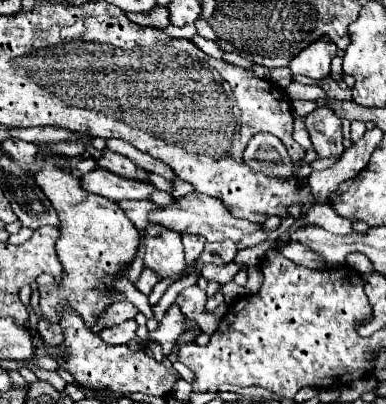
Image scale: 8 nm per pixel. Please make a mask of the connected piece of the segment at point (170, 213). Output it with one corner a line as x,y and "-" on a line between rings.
193,192
193,194
187,194
187,196
183,196
183,198
177,198
175,204
155,210
155,214
151,214
151,222
153,222
153,224
159,224
159,226
163,226
163,228
181,232
181,234
183,234
183,232
189,232
189,234
205,236
209,242
231,240
231,242
235,242
235,244
239,244
243,236
251,236
251,234
255,234
255,232
265,230
265,226
259,224
259,222
249,222
249,220
243,220
243,218
233,216
233,214
227,210
227,206
225,206
219,198
205,196
205,194
199,194
199,192

